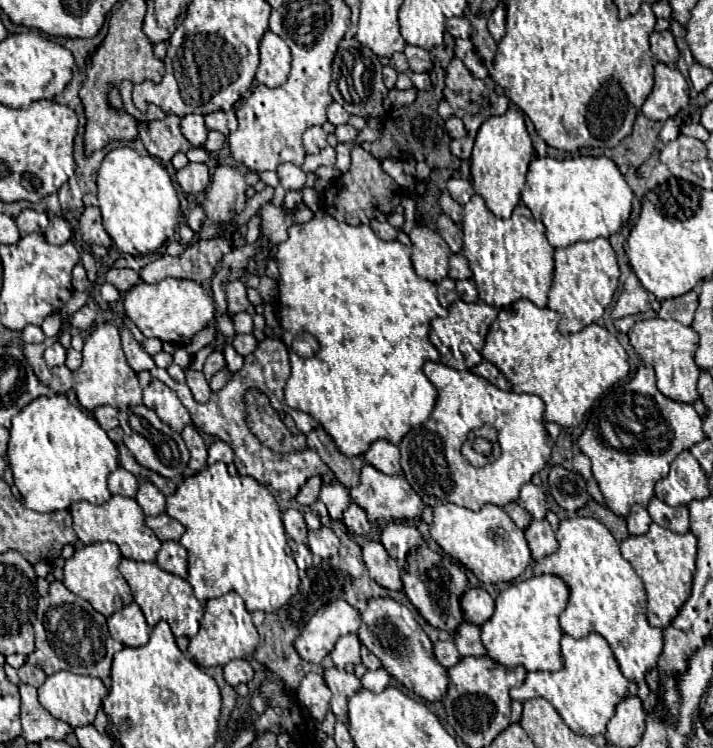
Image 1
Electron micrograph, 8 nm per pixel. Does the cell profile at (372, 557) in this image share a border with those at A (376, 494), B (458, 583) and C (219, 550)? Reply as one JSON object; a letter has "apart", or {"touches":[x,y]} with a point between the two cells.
{"A":"apart","B":{"touches":[400,576]},"C":"apart"}

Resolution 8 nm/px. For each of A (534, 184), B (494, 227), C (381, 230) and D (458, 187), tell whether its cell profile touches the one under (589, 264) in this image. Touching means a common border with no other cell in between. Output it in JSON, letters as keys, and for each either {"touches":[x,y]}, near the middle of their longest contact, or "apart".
{"A":{"touches":[581,241]},"B":{"touches":[553,277]},"C":"apart","D":"apart"}

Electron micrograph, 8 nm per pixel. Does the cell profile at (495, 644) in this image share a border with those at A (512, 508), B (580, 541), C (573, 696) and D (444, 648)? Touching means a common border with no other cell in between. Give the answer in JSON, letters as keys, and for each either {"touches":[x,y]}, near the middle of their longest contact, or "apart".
{"A":"apart","B":{"touches":[567,598]},"C":{"touches":[561,657]},"D":"apart"}

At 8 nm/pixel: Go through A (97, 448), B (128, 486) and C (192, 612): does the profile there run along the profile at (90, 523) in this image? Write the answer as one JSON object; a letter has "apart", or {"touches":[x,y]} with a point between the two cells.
{"A":{"touches":[90,502]},"B":{"touches":[124,495]},"C":{"touches":[138,560]}}

